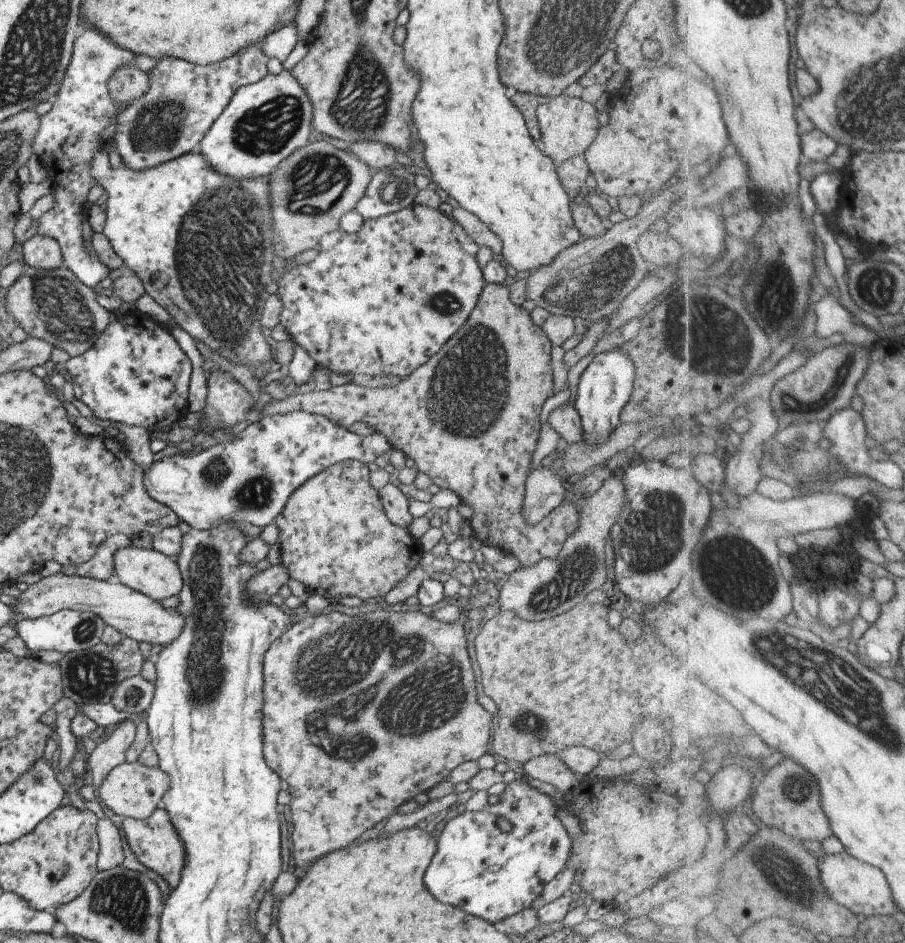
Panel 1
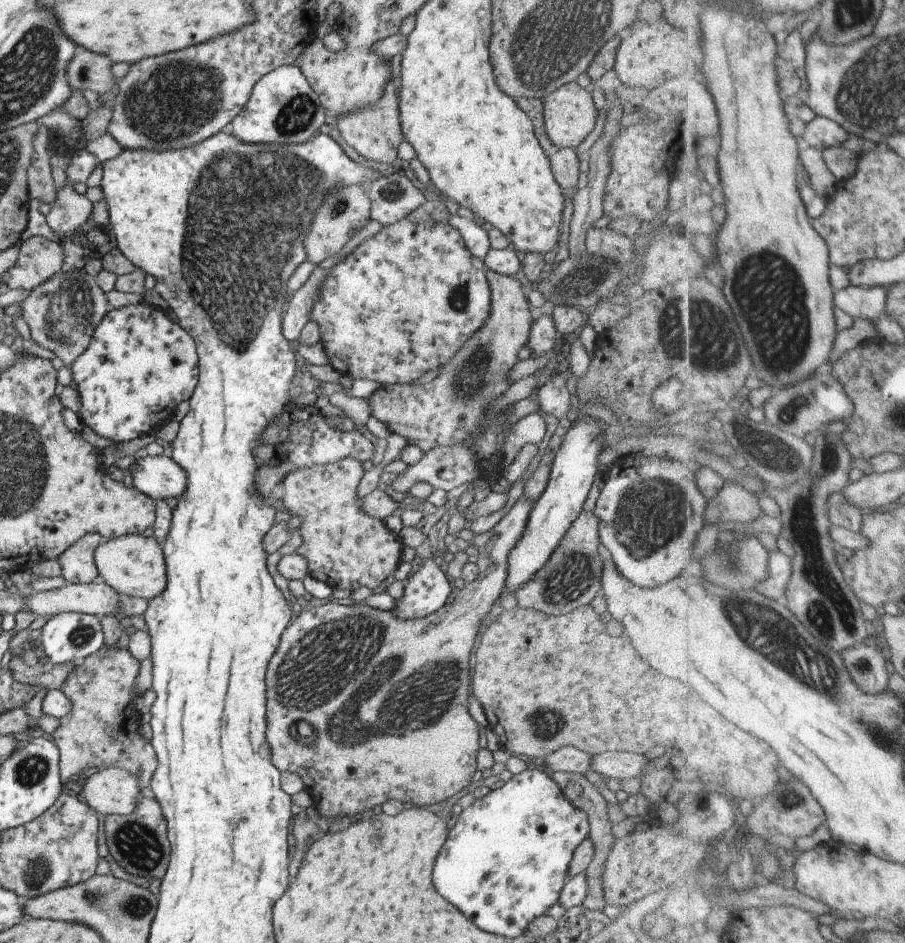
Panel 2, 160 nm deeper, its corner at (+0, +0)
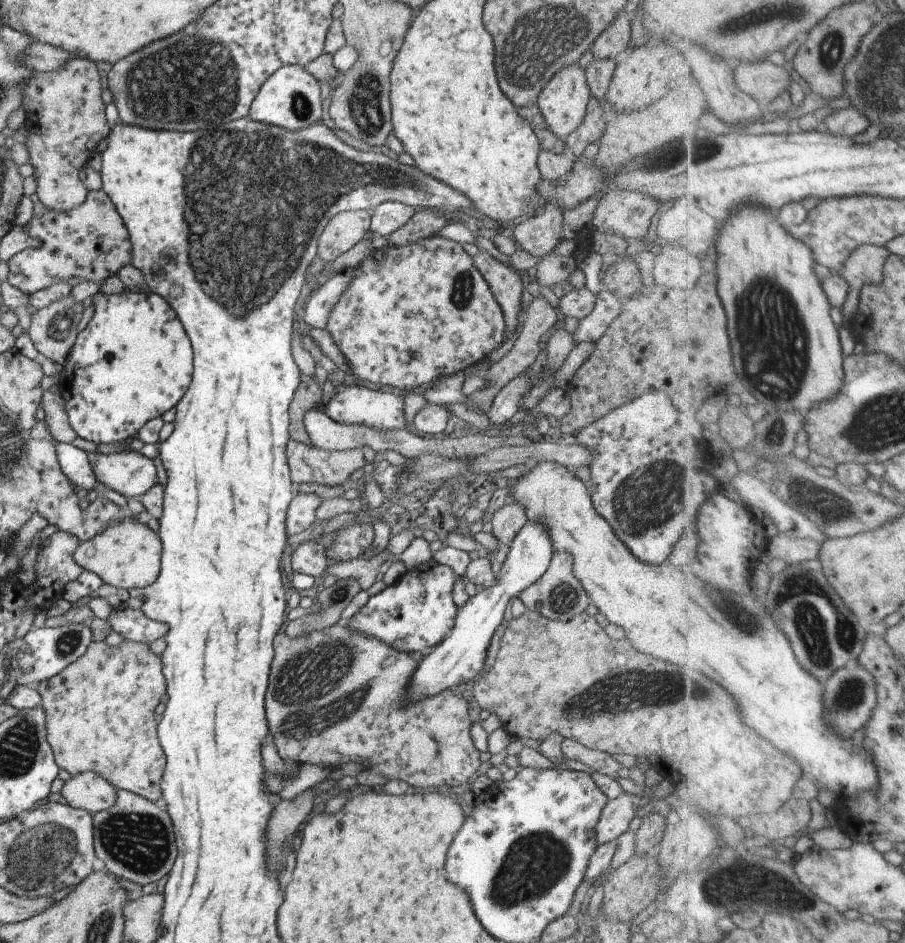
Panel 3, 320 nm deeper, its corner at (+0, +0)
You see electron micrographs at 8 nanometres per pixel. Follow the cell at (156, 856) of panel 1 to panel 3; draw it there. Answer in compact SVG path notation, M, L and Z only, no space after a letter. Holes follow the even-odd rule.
M117 789L111 808L91 813L93 822L93 849L95 857L105 865L110 874L129 882L145 886L163 878L175 860L175 844L171 820L165 810L157 808L133 792Z

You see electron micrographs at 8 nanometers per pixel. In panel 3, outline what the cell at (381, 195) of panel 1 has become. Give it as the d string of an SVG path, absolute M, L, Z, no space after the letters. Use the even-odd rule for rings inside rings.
M393 200L381 202L371 210L370 231L377 236L387 237L408 222L414 212L415 208L407 204L399 204Z

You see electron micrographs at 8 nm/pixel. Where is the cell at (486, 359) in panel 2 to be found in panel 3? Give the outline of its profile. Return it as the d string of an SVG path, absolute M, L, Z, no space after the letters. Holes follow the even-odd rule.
M480 250L473 256L472 262L501 310L503 324L505 324L505 338L501 340L503 344L511 337L518 325L519 312L522 311L521 296L529 285L525 284L515 271L489 256L486 251Z

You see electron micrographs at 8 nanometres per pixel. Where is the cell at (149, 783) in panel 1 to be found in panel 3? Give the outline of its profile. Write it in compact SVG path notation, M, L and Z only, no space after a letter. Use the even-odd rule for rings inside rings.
M81 772L69 777L61 788L61 798L71 808L101 812L115 802L115 789L103 776L93 772Z

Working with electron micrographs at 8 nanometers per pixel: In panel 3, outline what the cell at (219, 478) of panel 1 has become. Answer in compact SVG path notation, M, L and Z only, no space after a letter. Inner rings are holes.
M108 448L86 454L97 482L127 499L141 497L157 482L152 460L139 452L116 452Z

